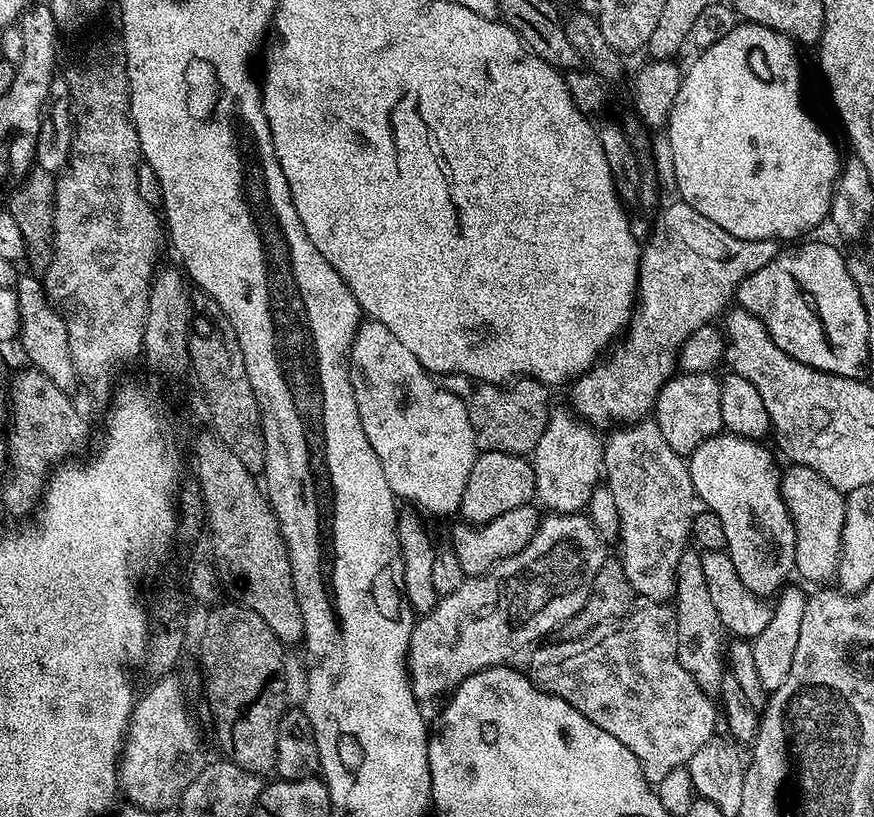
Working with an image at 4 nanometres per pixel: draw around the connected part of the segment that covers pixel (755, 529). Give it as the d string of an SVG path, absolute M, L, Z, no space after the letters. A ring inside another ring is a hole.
M717 434L704 440L690 454L687 461L688 473L697 497L704 500L703 507L713 512L726 530L726 551L742 578L742 586L761 598L771 597L785 587L788 575L793 575L796 567L796 527L792 525L792 516L788 513L784 499L780 496L781 473L776 472L776 464L763 443L747 440L731 434Z

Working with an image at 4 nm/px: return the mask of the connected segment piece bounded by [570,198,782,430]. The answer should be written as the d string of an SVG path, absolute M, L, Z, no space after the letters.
M679 198L673 200L673 204L668 204L661 210L660 217L657 218L656 225L648 236L648 244L646 240L643 245L640 254L640 282L636 290L634 311L628 327L622 333L622 339L583 376L577 376L571 381L570 404L575 415L596 430L635 424L636 421L645 419L655 409L662 386L667 380L671 380L677 371L678 353L687 339L699 327L707 325L712 320L711 316L719 317L720 310L724 307L727 309L733 303L736 287L750 274L762 270L766 262L770 262L782 251L779 240L743 240L731 236L728 232L716 230L711 233L712 252L703 252L696 245L696 236L704 236L710 232L708 220L702 218L702 214L694 210L694 206L684 203Z

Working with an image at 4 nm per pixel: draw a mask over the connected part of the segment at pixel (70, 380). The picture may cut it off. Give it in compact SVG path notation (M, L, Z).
M21 275L14 285L20 311L18 344L24 347L24 352L28 355L27 363L31 367L42 370L42 374L46 374L46 378L50 378L50 382L54 382L54 386L72 390L72 387L77 387L78 377L74 358L70 354L66 326L62 322L60 313L48 303L41 281L35 275L27 275Z

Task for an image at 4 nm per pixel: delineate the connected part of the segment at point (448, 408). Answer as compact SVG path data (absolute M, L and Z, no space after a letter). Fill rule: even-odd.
M371 318L365 319L361 323L352 339L352 348L348 351L348 381L354 390L354 402L358 402L358 418L362 422L362 430L366 430L366 438L370 442L370 446L374 446L374 454L378 454L378 462L382 462L382 474L386 474L386 482L390 486L392 495L401 501L409 500L410 503L417 504L418 507L425 508L426 511L433 512L436 516L448 516L451 512L459 513L462 494L466 490L470 470L478 455L474 430L470 426L468 417L467 403L461 397L442 390L428 369L420 365L418 358L414 358L414 354L410 354L410 350L406 350L406 346L402 346L402 342L398 342L398 338L394 338L394 334L390 334L390 330L386 330L386 326L382 326L382 322Z

